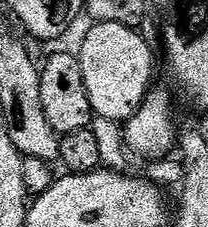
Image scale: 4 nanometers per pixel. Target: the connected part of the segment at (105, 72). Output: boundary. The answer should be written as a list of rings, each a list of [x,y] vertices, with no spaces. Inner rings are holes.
[[[117,22],[92,23],[90,27],[83,45],[77,48],[77,55],[85,78],[85,90],[89,90],[91,109],[100,121],[129,121],[143,105],[147,93],[152,91],[155,56],[142,31]]]

